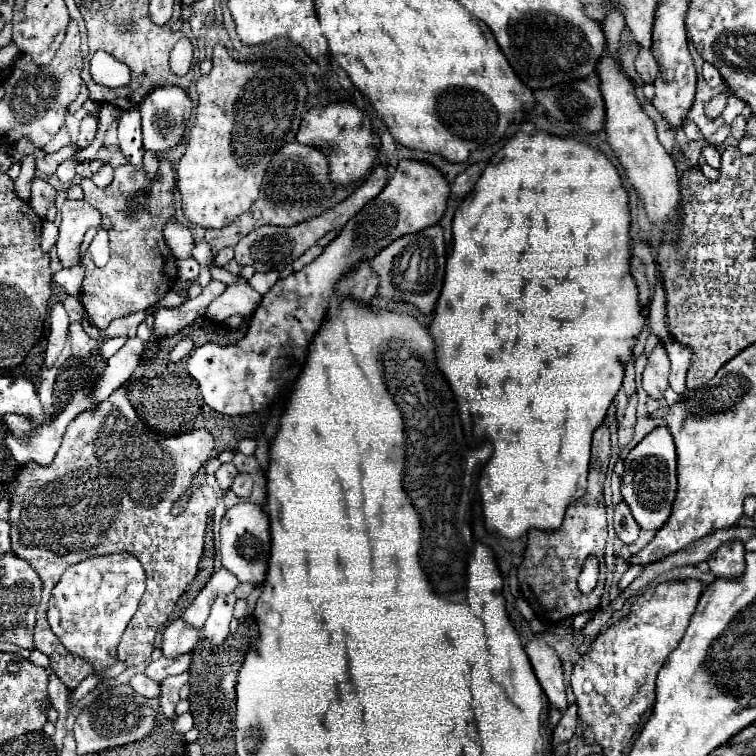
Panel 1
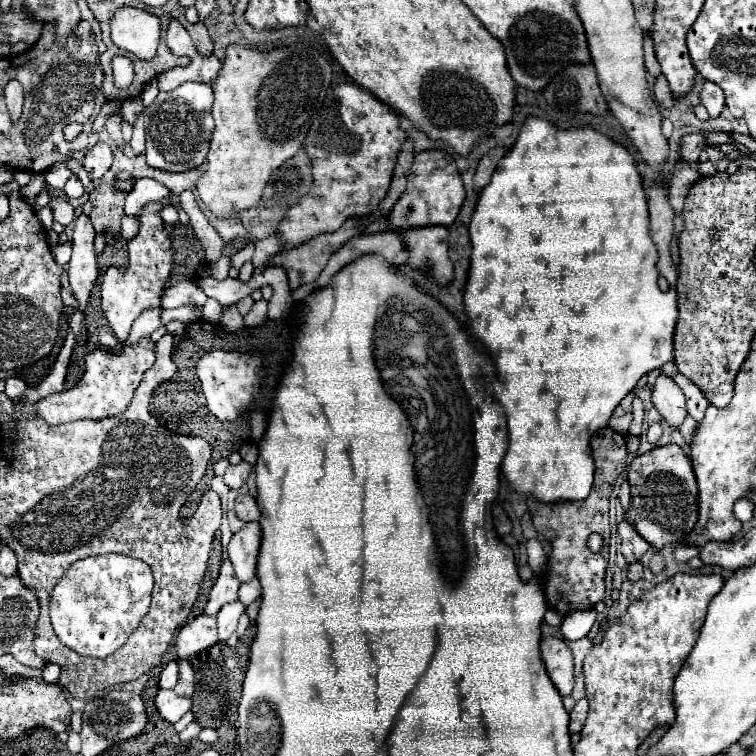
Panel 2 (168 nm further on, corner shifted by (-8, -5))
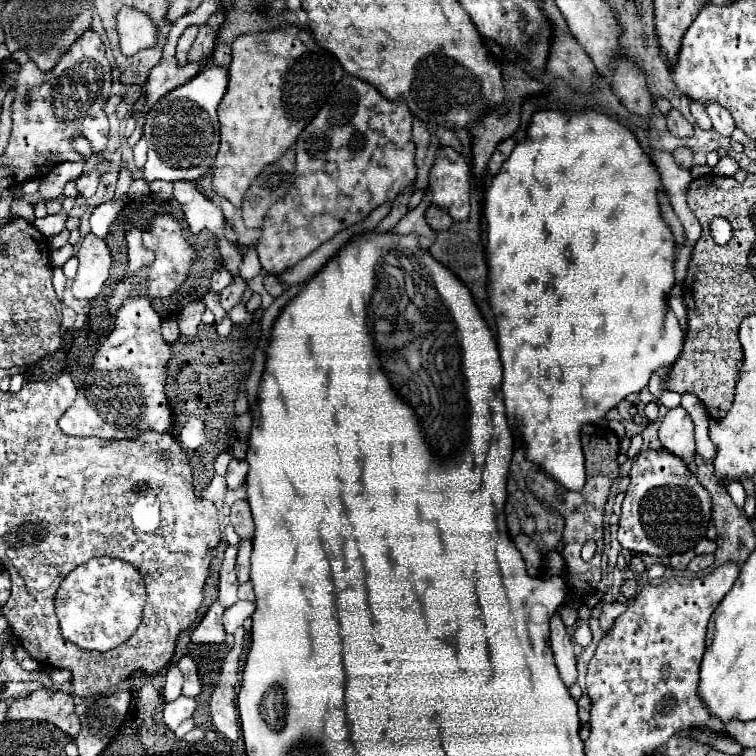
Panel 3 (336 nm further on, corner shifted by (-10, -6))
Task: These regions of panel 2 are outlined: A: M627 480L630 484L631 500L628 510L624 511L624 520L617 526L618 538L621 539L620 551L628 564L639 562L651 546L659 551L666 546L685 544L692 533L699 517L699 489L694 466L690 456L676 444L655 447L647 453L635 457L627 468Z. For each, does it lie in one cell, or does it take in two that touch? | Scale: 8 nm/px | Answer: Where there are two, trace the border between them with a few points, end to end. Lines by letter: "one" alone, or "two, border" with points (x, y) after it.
A: two, border (624, 519), (637, 532), (651, 545)

